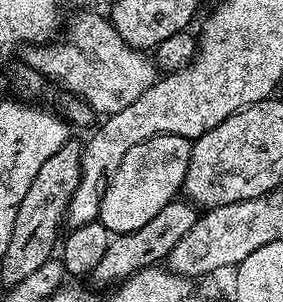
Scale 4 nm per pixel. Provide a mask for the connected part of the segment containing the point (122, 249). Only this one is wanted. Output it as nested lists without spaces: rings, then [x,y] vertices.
[[[173,201],[166,205],[166,209],[162,209],[162,213],[158,213],[151,221],[146,221],[142,229],[109,238],[106,257],[102,257],[102,261],[98,261],[98,265],[92,270],[91,282],[113,282],[112,284],[119,285],[144,267],[163,264],[174,245],[178,245],[178,241],[182,241],[182,237],[186,237],[186,233],[194,229],[197,218],[198,211],[193,204],[187,201]]]

